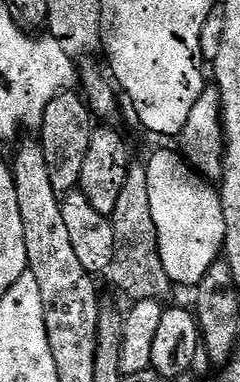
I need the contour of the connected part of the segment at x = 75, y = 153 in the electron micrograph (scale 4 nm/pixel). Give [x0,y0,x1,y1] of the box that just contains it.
[38,91,94,195]

